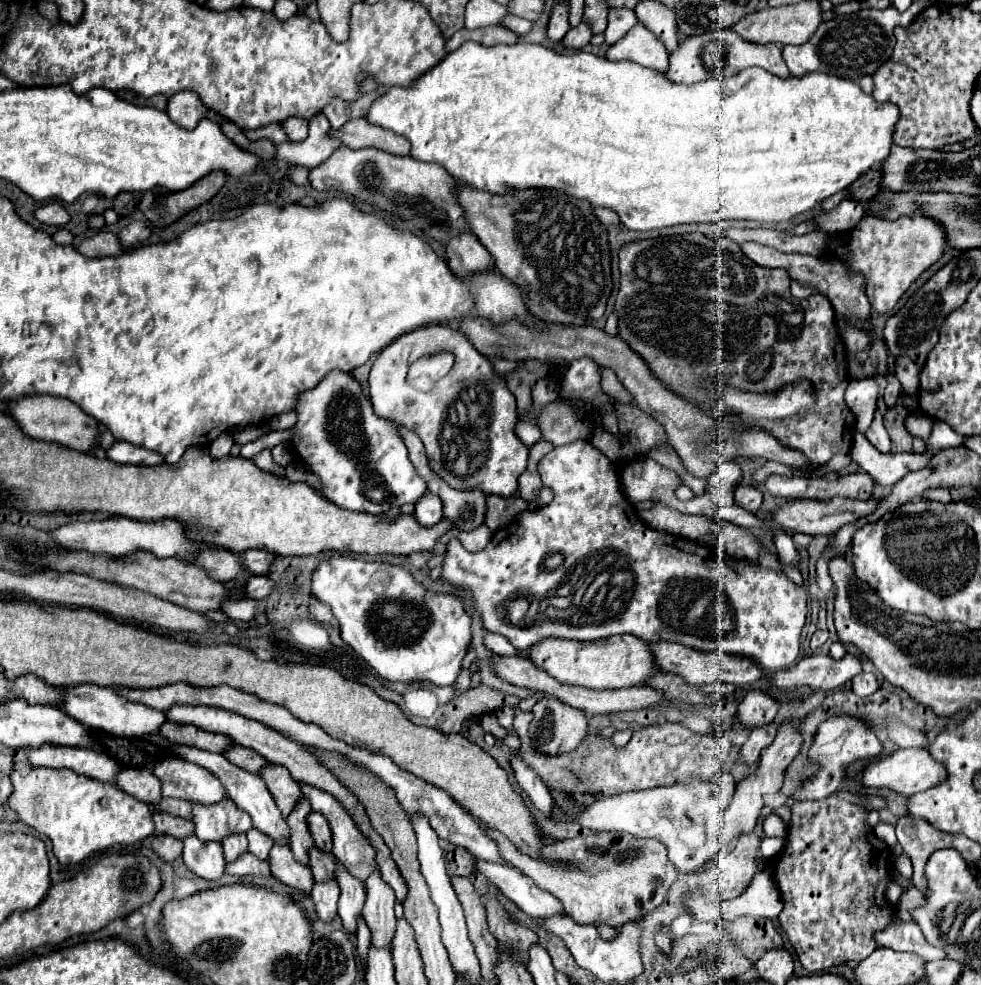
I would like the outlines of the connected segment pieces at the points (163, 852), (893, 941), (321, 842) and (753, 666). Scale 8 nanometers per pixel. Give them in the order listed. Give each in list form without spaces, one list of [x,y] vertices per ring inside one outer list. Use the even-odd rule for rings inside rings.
[[[162,835],[162,837],[148,837],[144,841],[146,847],[152,847],[164,861],[176,861],[180,859],[182,853],[182,841],[170,835]]]
[[[898,921],[890,925],[882,933],[876,933],[876,943],[880,947],[890,947],[894,951],[912,951],[924,957],[926,961],[940,961],[946,959],[946,951],[930,945],[916,923]]]
[[[310,813],[306,823],[308,823],[308,831],[314,839],[314,845],[320,851],[330,851],[332,849],[332,833],[330,833],[330,827],[328,827],[328,821],[324,819],[324,815]]]
[[[654,643],[650,645],[650,651],[654,653],[654,661],[660,671],[664,673],[674,673],[686,679],[686,683],[732,683],[736,687],[750,687],[758,681],[764,679],[764,671],[760,665],[752,659],[740,657],[740,655],[726,655],[726,653],[702,653],[692,647],[684,647],[678,643]]]

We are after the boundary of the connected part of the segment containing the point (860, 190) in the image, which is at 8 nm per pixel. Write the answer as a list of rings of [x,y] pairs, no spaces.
[[[880,167],[866,171],[864,175],[860,175],[860,179],[856,179],[856,183],[852,183],[852,187],[848,187],[850,197],[856,201],[872,199],[872,195],[878,195],[878,191],[880,191],[880,181],[882,181],[882,169]]]

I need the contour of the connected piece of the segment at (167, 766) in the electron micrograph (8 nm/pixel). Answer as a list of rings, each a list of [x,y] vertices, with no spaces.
[[[162,759],[152,767],[152,773],[160,779],[164,797],[190,803],[216,803],[226,797],[220,781],[212,773],[182,759]]]

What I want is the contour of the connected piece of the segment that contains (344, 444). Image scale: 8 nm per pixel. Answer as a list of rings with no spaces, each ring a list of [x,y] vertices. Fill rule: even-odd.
[[[328,373],[314,389],[298,395],[294,411],[298,419],[290,429],[292,437],[288,439],[288,445],[292,445],[294,457],[318,477],[320,495],[334,505],[348,511],[382,515],[392,507],[416,503],[426,493],[426,483],[416,475],[398,427],[392,421],[374,415],[372,405],[362,391],[362,385],[350,373]]]

